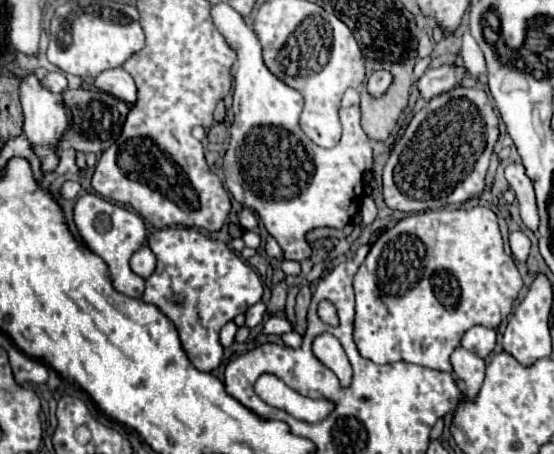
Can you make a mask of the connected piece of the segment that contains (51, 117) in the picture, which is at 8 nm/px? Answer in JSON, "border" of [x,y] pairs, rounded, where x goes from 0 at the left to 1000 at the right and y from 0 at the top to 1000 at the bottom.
{"border":[[[51,161],[36,187],[36,222],[40,222],[40,240],[43,240],[43,293],[54,306],[54,315],[65,324],[65,341],[76,350],[79,372],[90,377],[101,368],[101,341],[105,341],[97,319],[105,315],[108,297],[116,293],[116,284],[123,275],[112,209],[94,205],[90,196],[83,196],[76,187],[76,178],[61,161]]]}

